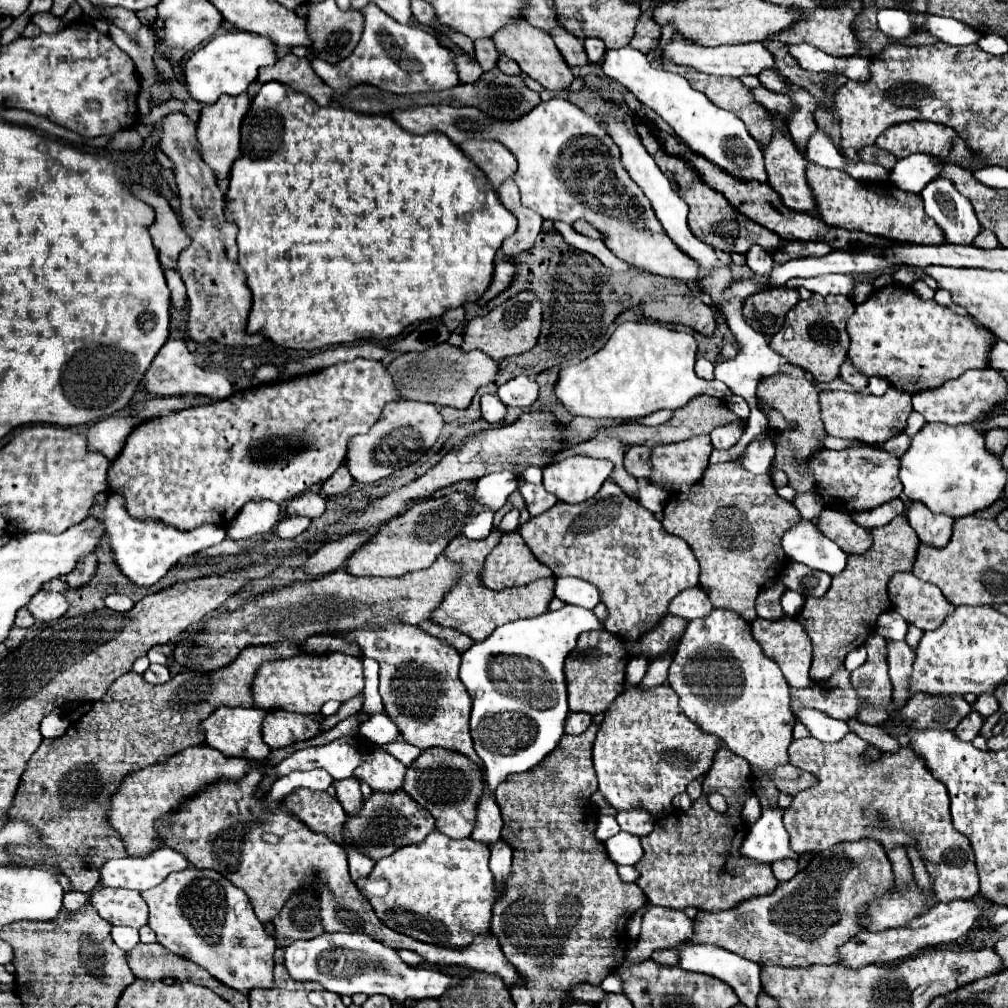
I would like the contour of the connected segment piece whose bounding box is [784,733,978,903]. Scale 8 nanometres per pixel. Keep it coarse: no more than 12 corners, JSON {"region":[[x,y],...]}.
{"region":[[794,739],[818,783],[784,811],[796,853],[918,849],[936,899],[978,895],[970,841],[922,755]]}

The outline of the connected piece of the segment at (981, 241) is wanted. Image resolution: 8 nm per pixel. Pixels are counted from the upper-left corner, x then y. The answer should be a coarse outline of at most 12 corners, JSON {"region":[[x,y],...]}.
{"region":[[980,231],[974,247],[996,249],[1000,247],[992,231]]}

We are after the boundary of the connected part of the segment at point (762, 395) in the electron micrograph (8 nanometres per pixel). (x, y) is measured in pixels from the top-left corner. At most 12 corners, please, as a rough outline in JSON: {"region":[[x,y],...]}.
{"region":[[784,363],[760,379],[758,399],[796,425],[772,431],[774,469],[796,491],[814,491],[800,471],[822,449],[818,391]]}

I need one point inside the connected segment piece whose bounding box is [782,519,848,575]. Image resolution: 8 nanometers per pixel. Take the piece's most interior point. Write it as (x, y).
(805, 544)

